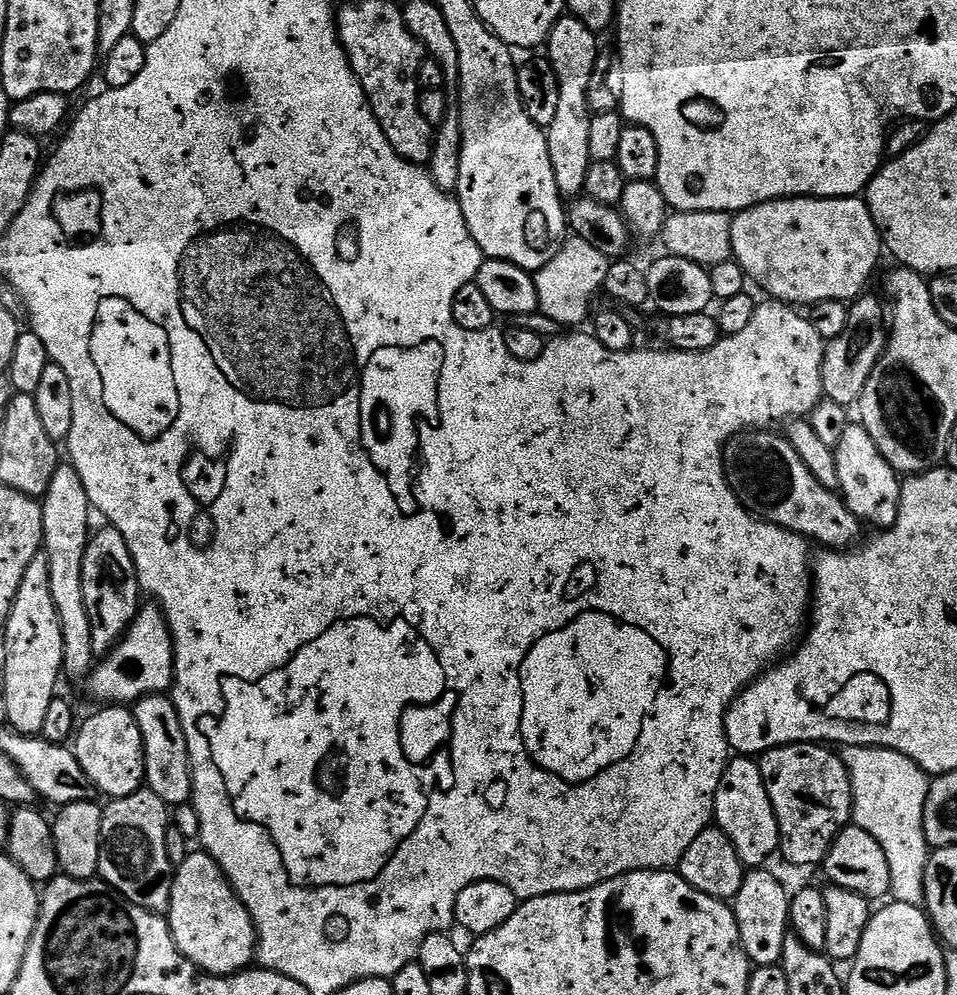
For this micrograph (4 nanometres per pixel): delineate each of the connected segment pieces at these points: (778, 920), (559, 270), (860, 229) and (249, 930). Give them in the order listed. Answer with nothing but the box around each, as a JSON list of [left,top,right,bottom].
[[734,870,790,968],[533,236,611,327],[732,196,882,306],[166,851,258,976]]

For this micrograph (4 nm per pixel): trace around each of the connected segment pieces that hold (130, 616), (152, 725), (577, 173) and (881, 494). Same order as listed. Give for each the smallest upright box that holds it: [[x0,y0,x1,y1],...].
[[82,527,142,654],[134,694,192,806],[546,14,600,198],[834,422,902,530]]

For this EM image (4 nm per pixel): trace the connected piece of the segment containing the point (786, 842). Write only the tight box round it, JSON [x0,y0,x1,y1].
[759,742,852,868]

